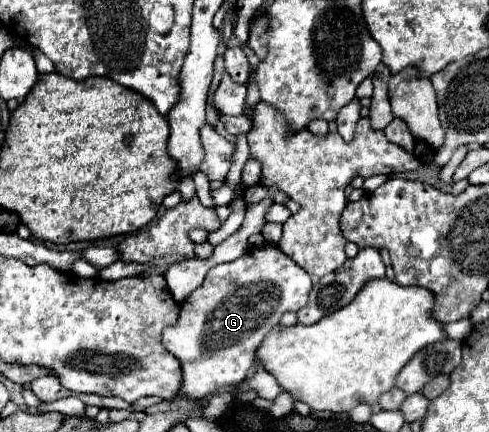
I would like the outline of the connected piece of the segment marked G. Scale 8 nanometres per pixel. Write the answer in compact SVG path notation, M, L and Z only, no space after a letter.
M277 244L249 248L241 258L229 264L213 266L203 284L181 302L177 322L163 330L163 346L181 362L183 370L183 382L177 394L191 400L205 400L221 388L245 380L247 370L255 364L255 350L261 340L279 324L279 318L285 312L297 312L307 304L311 286L313 282L309 274L289 256L285 256Z

